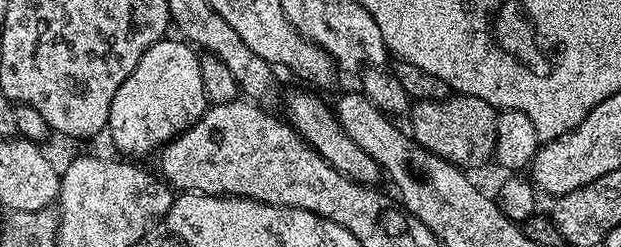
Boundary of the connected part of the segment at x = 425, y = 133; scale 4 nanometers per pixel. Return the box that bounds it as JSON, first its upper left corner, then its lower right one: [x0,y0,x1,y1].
[407,96,498,172]

